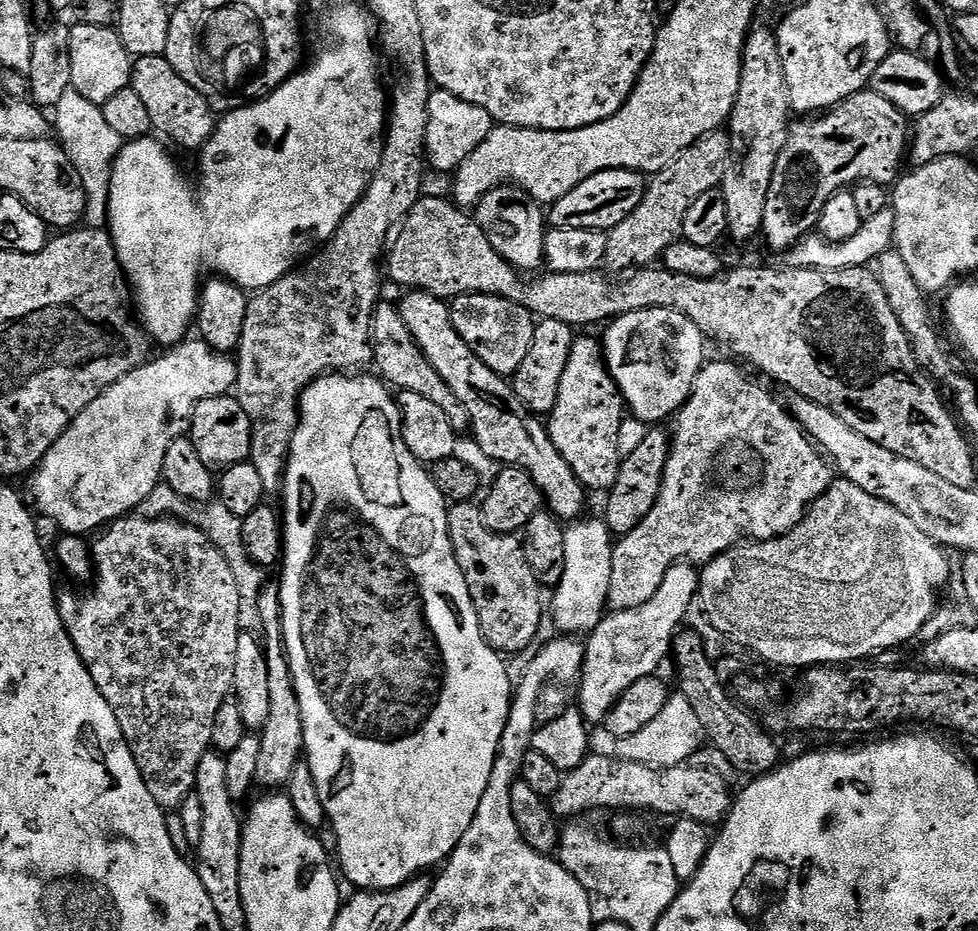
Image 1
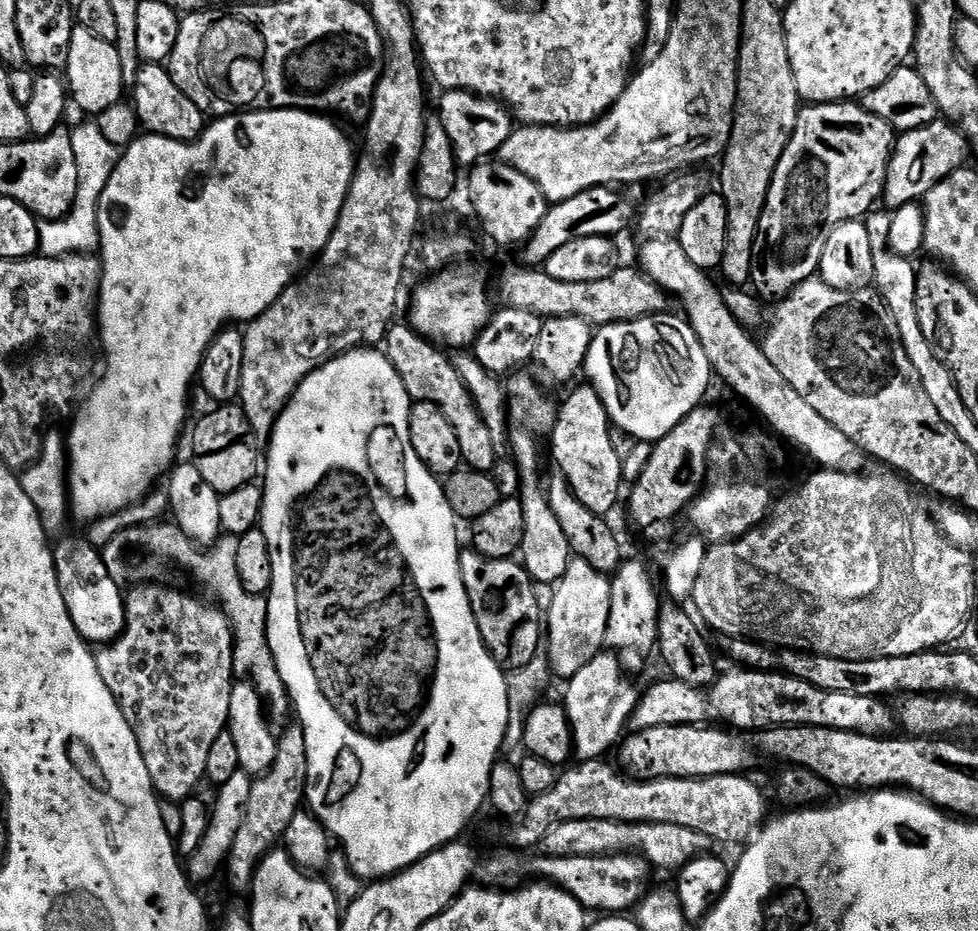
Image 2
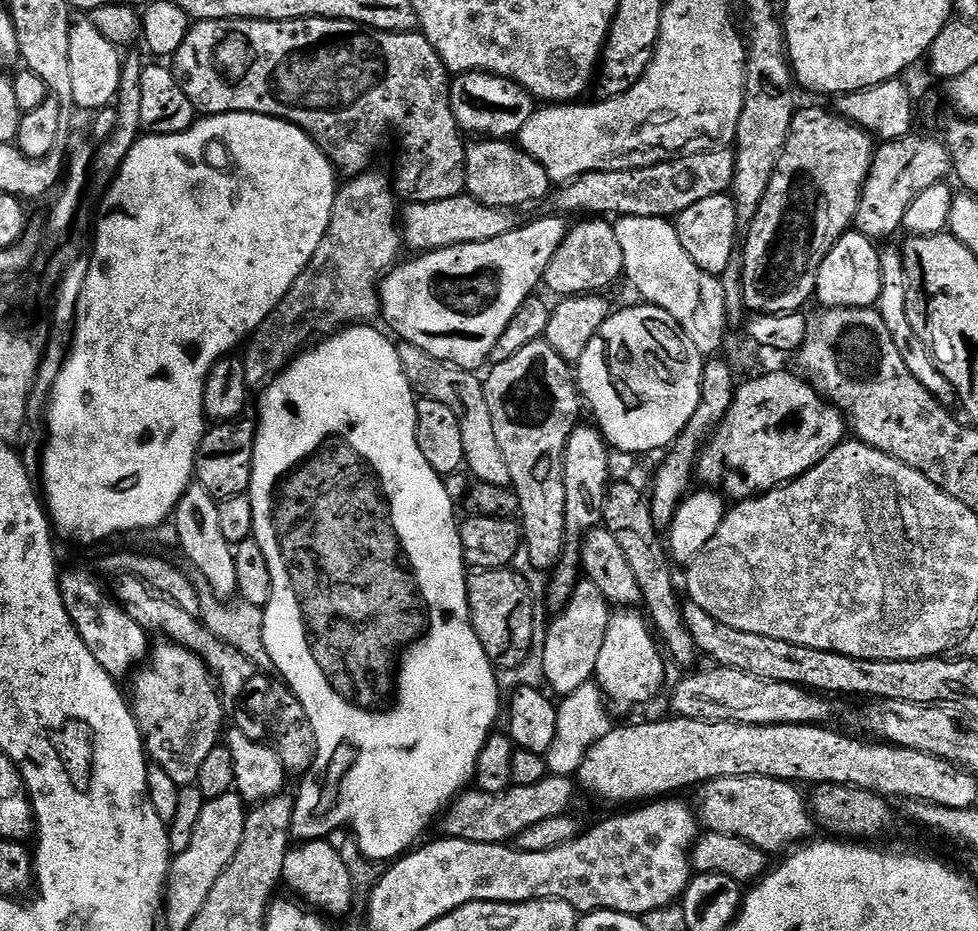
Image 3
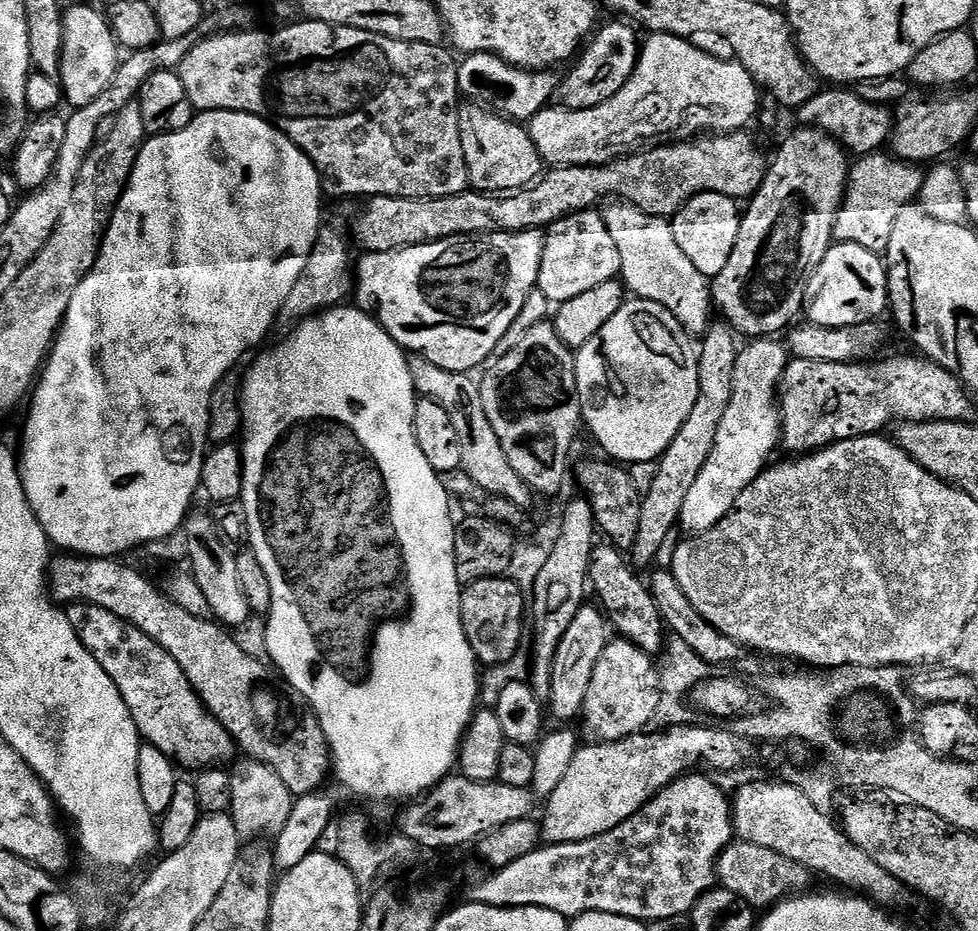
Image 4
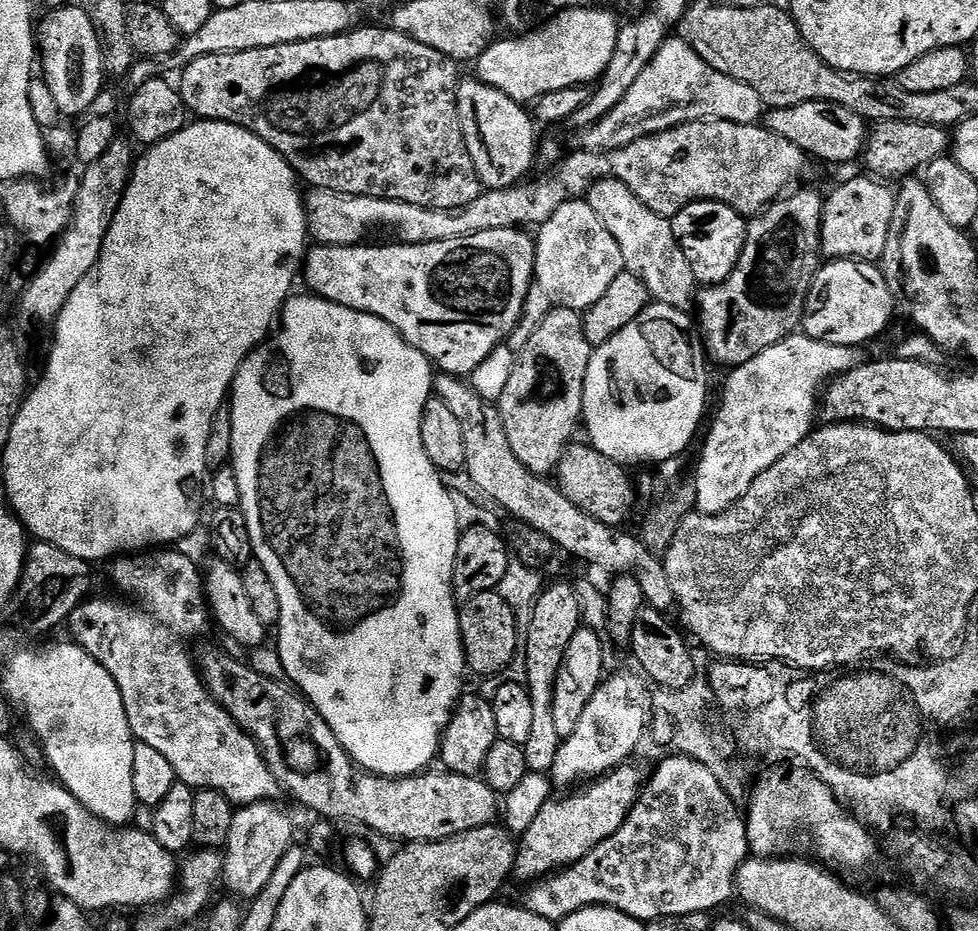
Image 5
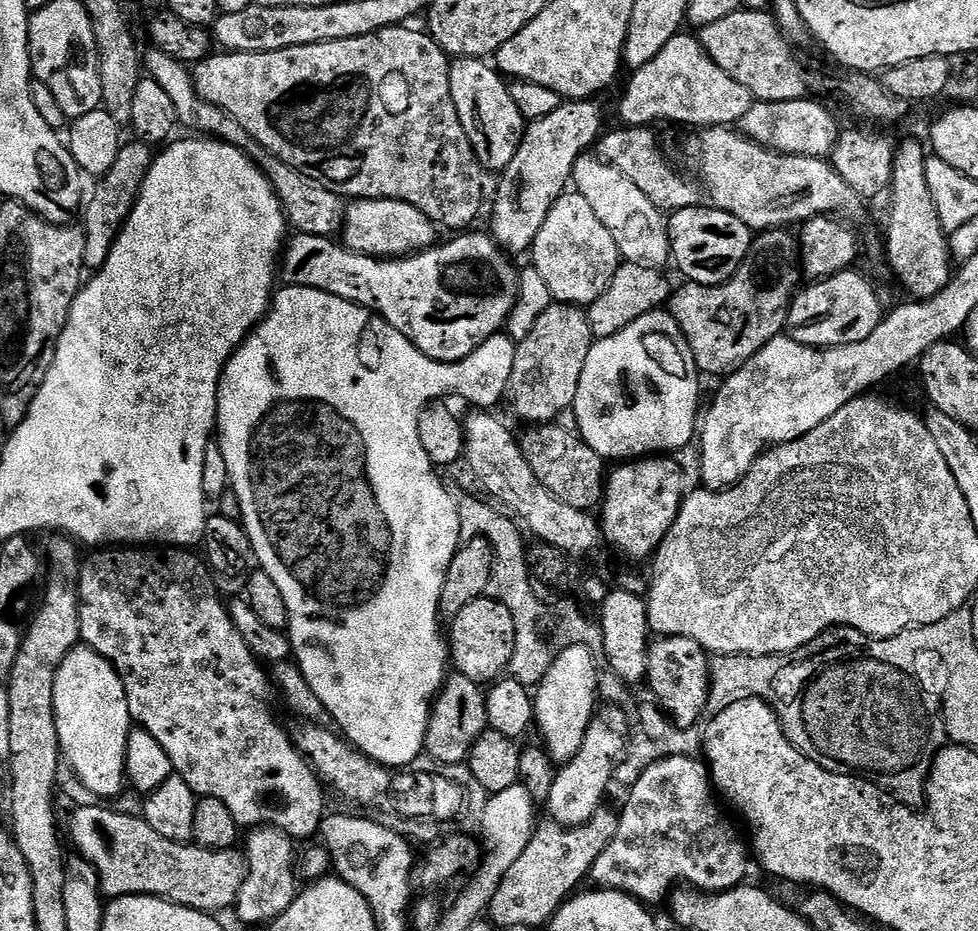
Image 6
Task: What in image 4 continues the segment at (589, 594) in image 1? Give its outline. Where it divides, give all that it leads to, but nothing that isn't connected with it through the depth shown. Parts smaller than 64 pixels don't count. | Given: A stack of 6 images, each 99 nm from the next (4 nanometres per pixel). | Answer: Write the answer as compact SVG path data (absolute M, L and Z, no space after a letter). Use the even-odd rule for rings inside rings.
M585 606L578 610L574 622L570 624L570 630L562 638L558 646L558 654L554 662L554 674L552 675L552 698L550 712L557 716L560 722L572 722L584 711L586 702L586 690L590 690L590 678L594 678L594 666L598 666L598 658L602 658L602 650L610 643L610 625L599 607Z

